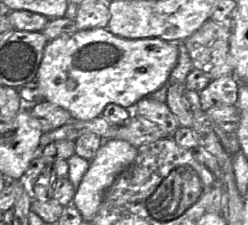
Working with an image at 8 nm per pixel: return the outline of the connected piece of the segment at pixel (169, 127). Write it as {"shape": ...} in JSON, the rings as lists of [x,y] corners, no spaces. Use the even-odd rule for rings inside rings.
{"shape":[[[143,97],[127,110],[130,112],[130,117],[133,114],[158,125],[168,137],[172,137],[179,127],[176,117],[164,102]]]}

